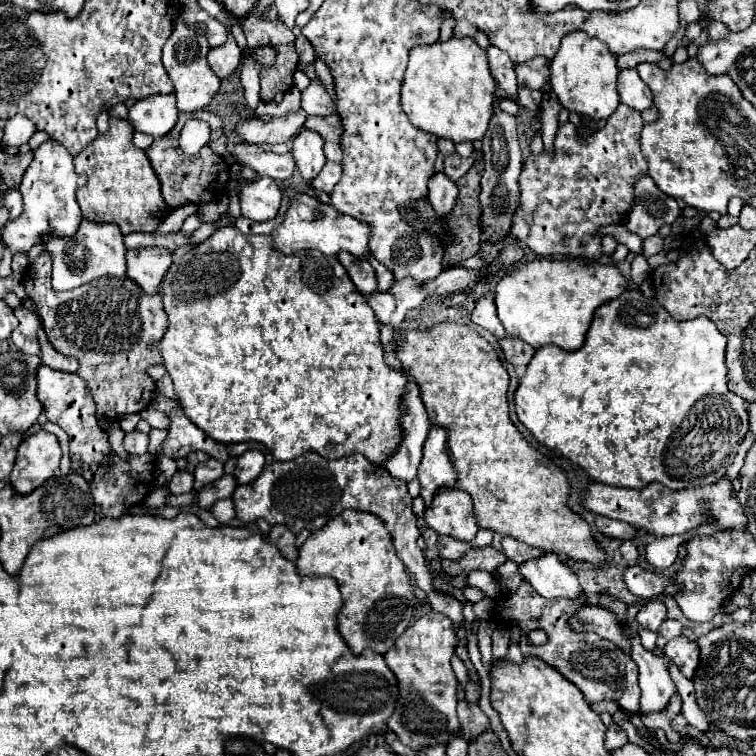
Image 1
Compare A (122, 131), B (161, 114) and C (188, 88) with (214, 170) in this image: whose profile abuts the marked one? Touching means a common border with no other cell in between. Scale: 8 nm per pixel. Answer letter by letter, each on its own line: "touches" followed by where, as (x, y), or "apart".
A: touches (158, 179)
B: touches (171, 129)
C: touches (192, 112)

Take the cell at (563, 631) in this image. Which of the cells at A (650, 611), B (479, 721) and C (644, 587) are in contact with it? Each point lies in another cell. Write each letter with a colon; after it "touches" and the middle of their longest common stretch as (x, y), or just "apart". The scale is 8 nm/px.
A: apart
B: apart
C: apart

